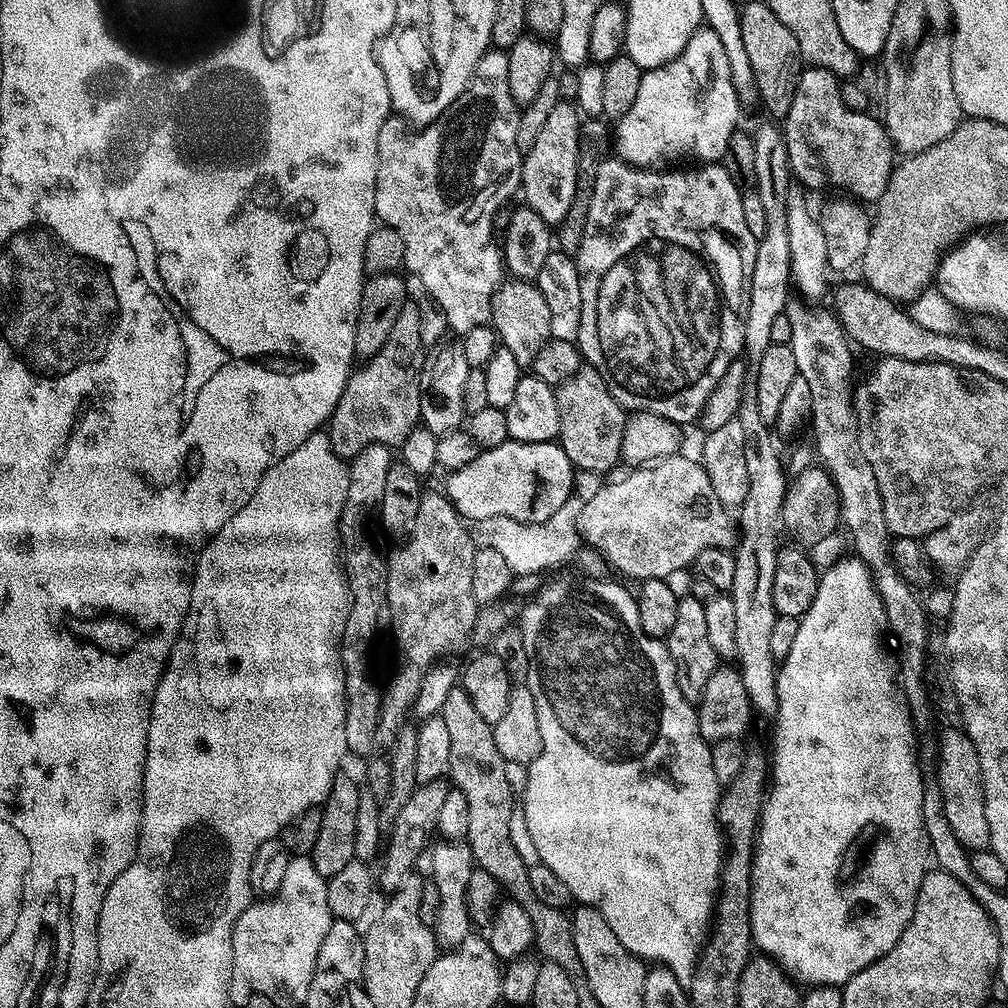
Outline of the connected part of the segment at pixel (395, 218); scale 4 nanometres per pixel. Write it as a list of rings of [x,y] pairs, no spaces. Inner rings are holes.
[[[489,47],[487,52],[478,58],[478,66],[474,66],[472,83],[442,114],[437,120],[431,120],[423,125],[419,130],[413,130],[409,121],[399,114],[389,115],[386,122],[382,122],[382,130],[378,130],[378,174],[376,175],[376,214],[381,225],[398,230],[402,234],[402,242],[406,246],[403,267],[409,268],[407,271],[413,276],[422,278],[422,286],[432,296],[432,300],[440,307],[440,313],[444,315],[445,325],[452,328],[456,334],[463,334],[466,330],[474,330],[474,326],[488,324],[492,318],[492,299],[497,288],[502,283],[502,252],[492,241],[492,219],[496,216],[496,211],[511,198],[517,195],[520,187],[520,170],[522,167],[522,153],[516,135],[518,134],[518,122],[520,121],[521,105],[516,103],[516,99],[510,94],[510,78],[508,77],[508,53],[507,51]]]

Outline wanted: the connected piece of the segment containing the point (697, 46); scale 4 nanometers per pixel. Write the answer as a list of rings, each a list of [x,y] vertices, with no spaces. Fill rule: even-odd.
[[[707,26],[697,28],[690,42],[675,60],[644,72],[638,95],[630,114],[626,114],[614,128],[614,148],[619,159],[638,168],[660,166],[663,160],[684,160],[689,156],[692,162],[716,162],[723,157],[731,135],[738,131],[740,120],[740,100],[738,89],[730,74],[730,62],[726,62],[726,50],[718,42],[718,34]]]

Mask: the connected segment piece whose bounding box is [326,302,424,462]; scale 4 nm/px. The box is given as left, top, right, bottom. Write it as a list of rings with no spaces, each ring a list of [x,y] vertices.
[[[409,302],[404,305],[402,314],[394,318],[394,327],[390,329],[386,342],[382,342],[380,349],[373,356],[367,357],[361,363],[364,365],[361,368],[359,365],[349,376],[342,390],[342,398],[338,398],[338,406],[332,411],[332,419],[328,421],[326,431],[330,446],[334,446],[334,454],[338,454],[341,460],[351,462],[371,444],[384,444],[391,449],[402,446],[409,434],[421,423],[419,380],[423,348],[418,312]]]

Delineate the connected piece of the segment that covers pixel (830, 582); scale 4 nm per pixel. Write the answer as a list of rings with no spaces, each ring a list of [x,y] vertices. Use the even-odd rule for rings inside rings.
[[[859,558],[851,559],[840,560],[820,572],[820,585],[814,602],[810,610],[806,610],[806,614],[799,617],[797,634],[778,664],[778,714],[774,721],[776,737],[772,740],[772,758],[770,757],[770,787],[766,792],[764,807],[760,810],[760,826],[752,861],[752,901],[748,911],[752,923],[752,943],[763,955],[771,956],[785,972],[795,973],[801,981],[804,979],[808,986],[843,986],[847,980],[854,978],[854,974],[866,970],[866,966],[887,954],[898,942],[898,938],[902,938],[902,930],[914,914],[918,886],[926,871],[922,777],[916,730],[912,727],[912,715],[904,697],[904,689],[900,687],[897,661],[884,645],[888,619],[884,613],[882,598],[868,567]]]

